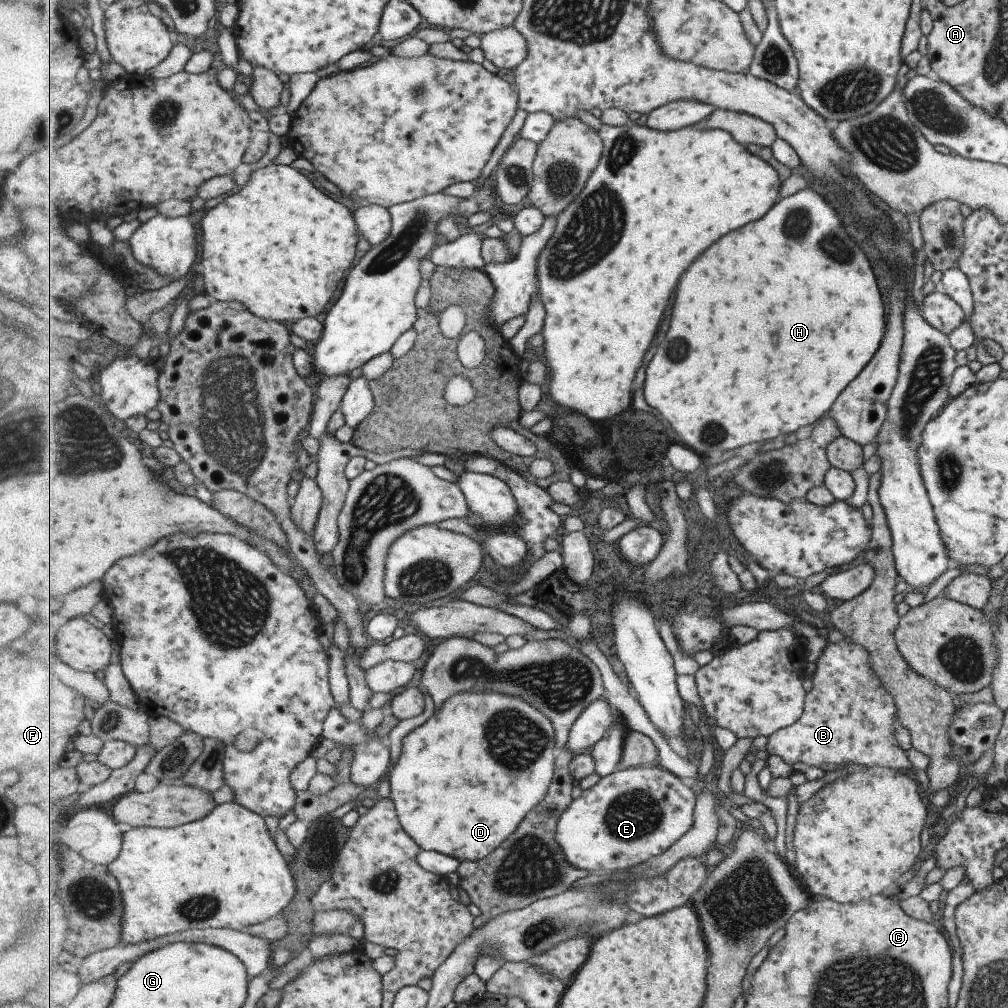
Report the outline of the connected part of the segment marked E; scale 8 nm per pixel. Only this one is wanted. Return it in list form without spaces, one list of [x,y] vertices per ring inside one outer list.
[[[659,765],[630,767],[605,776],[565,810],[556,842],[570,866],[586,871],[625,872],[670,851],[694,827],[698,795]]]

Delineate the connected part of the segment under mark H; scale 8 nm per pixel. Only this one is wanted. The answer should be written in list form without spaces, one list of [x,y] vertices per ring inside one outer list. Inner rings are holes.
[[[805,188],[780,200],[763,220],[751,222],[751,224],[747,224],[747,228],[731,232],[731,236],[727,236],[725,240],[719,240],[719,244],[709,248],[683,274],[683,280],[679,282],[677,300],[673,306],[671,328],[669,328],[663,344],[659,346],[655,358],[649,364],[643,395],[649,406],[659,410],[667,418],[674,432],[682,441],[681,444],[695,451],[701,458],[716,456],[719,455],[719,452],[727,452],[727,450],[737,450],[737,448],[743,448],[745,444],[769,442],[781,434],[793,434],[799,428],[813,424],[821,414],[830,410],[841,393],[869,365],[871,358],[879,349],[885,328],[881,296],[865,256],[841,230],[839,218],[829,208],[829,204],[813,190]],[[713,322],[715,324],[719,322],[719,326],[721,326],[719,330],[723,330],[723,336],[731,336],[731,346],[717,344],[717,336],[711,332]]]

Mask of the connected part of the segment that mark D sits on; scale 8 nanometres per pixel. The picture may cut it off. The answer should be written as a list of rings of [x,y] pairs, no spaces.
[[[475,690],[447,700],[441,711],[403,738],[401,756],[390,772],[390,798],[407,834],[425,851],[478,862],[495,853],[551,789],[558,746],[553,722],[522,697]]]

